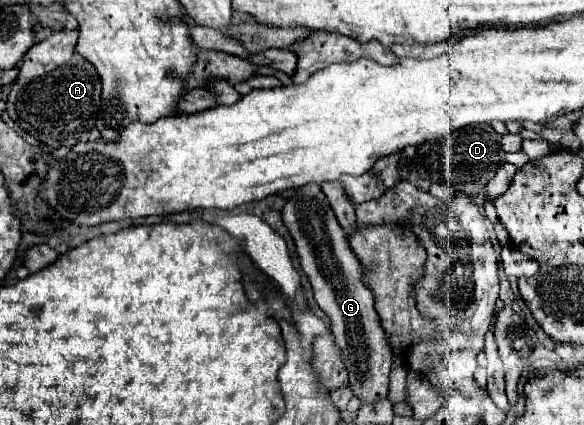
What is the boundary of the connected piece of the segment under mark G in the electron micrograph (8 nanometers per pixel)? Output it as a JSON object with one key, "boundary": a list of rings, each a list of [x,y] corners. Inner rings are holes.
{"boundary":[[[308,183],[296,189],[296,193],[282,209],[282,221],[294,237],[300,265],[314,289],[314,299],[330,317],[336,347],[342,351],[342,359],[350,375],[350,389],[354,395],[358,395],[360,403],[376,403],[378,399],[386,399],[392,371],[392,351],[378,323],[374,297],[370,289],[360,281],[360,263],[350,251],[346,233],[338,225],[336,215],[320,185]]]}

